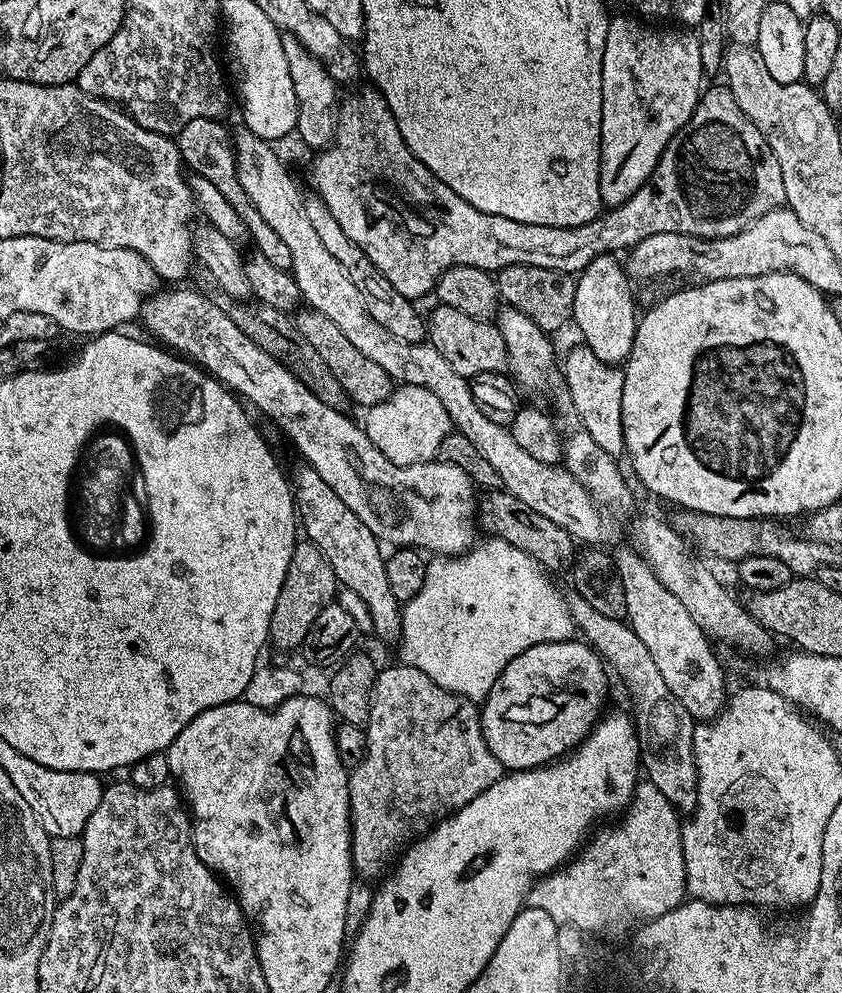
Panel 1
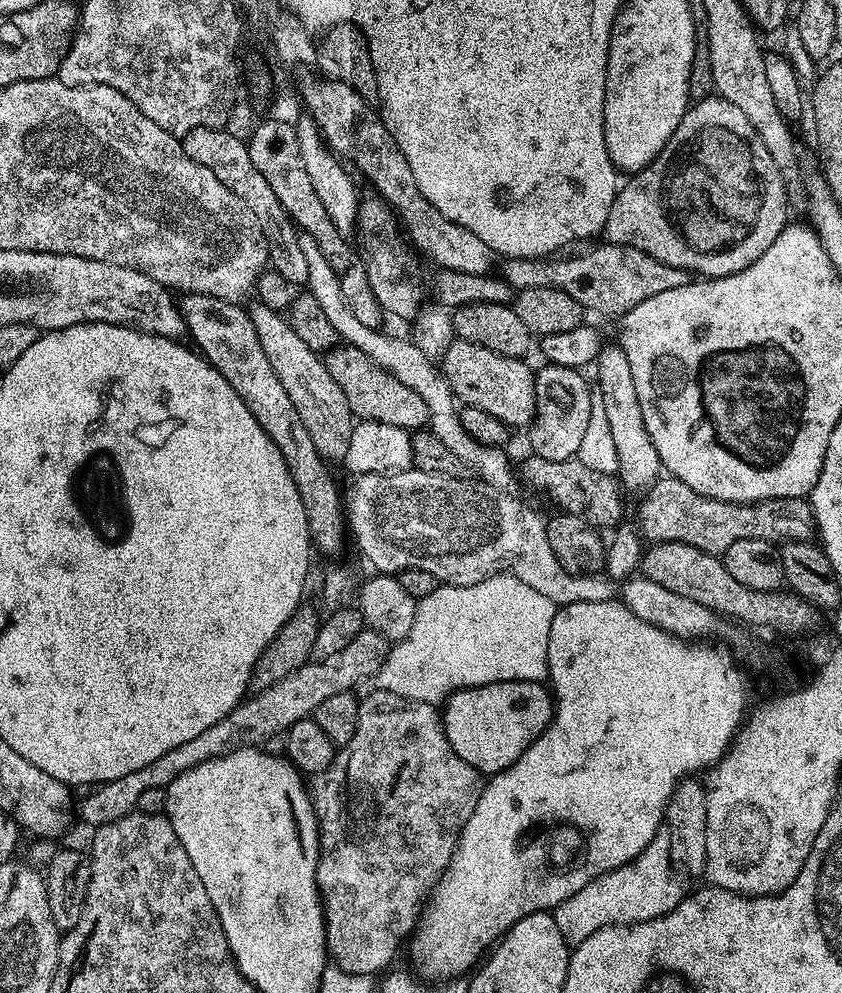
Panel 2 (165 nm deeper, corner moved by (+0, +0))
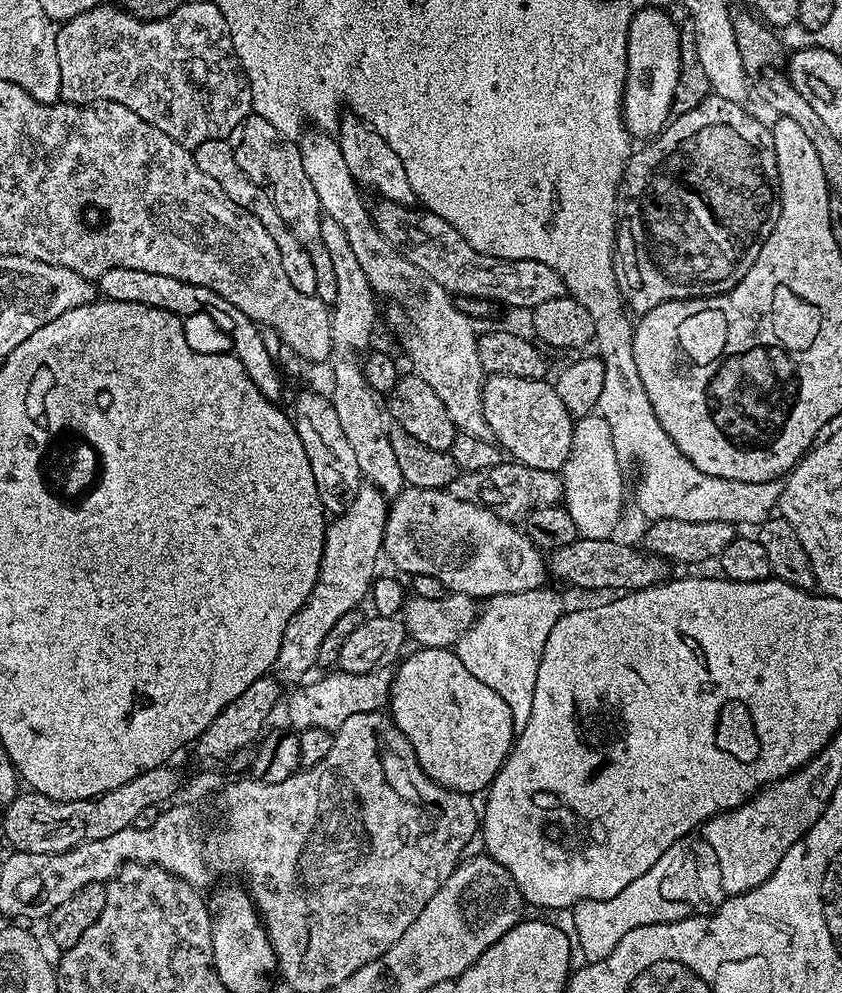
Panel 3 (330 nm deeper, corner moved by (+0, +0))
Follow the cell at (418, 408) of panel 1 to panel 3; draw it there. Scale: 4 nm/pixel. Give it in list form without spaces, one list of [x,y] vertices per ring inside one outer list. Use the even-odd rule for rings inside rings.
[[[364,486],[352,505],[325,527],[324,553],[314,590],[310,590],[310,598],[306,598],[298,614],[286,622],[286,630],[282,634],[274,665],[274,675],[281,685],[299,685],[305,679],[303,676],[311,668],[317,667],[318,650],[334,622],[338,622],[342,614],[357,611],[361,607],[360,603],[369,599],[372,583],[378,576],[376,563],[382,560],[384,527],[389,507],[384,493],[371,486]]]

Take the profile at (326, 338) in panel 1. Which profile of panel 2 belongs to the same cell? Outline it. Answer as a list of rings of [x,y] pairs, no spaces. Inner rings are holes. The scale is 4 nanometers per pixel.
[[[341,343],[323,353],[322,359],[326,370],[330,370],[330,378],[334,378],[342,394],[346,394],[346,402],[350,402],[353,417],[386,422],[386,426],[398,426],[409,430],[420,430],[427,425],[426,402],[422,402],[422,398],[418,398],[418,394],[414,394],[410,386],[404,386],[394,374],[380,368],[369,356],[362,354],[362,350],[358,350],[352,344]]]

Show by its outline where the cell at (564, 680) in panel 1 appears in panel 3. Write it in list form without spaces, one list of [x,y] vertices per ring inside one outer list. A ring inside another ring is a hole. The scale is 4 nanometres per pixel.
[[[417,647],[415,651],[399,661],[392,678],[390,715],[396,729],[410,742],[421,770],[443,788],[483,793],[518,735],[510,706],[486,682],[478,682],[452,648]]]

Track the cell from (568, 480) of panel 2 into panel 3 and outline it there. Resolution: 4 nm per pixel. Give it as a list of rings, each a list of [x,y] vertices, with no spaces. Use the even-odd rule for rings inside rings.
[[[501,462],[477,472],[461,471],[460,476],[450,482],[447,492],[454,494],[454,498],[462,498],[462,502],[482,504],[502,519],[516,522],[539,508],[557,507],[564,495],[564,481],[550,470],[534,470],[525,464]]]

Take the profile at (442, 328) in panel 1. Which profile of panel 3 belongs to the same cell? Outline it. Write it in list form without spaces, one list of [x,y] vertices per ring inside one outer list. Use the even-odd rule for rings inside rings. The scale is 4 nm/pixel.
[[[488,376],[482,390],[482,410],[495,443],[507,455],[509,452],[515,463],[555,473],[563,469],[572,446],[574,417],[562,406],[562,398],[547,379]]]

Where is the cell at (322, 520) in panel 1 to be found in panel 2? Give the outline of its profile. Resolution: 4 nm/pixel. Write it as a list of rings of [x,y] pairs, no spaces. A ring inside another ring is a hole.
[[[193,292],[187,293],[179,305],[187,335],[196,342],[200,355],[212,363],[214,370],[218,370],[230,386],[234,386],[238,398],[246,402],[246,410],[250,410],[258,426],[266,430],[266,438],[278,446],[278,454],[282,454],[282,462],[286,462],[286,470],[290,470],[290,478],[294,478],[294,486],[298,486],[298,498],[302,498],[302,506],[306,510],[315,551],[325,552],[328,556],[342,551],[344,536],[346,540],[342,488],[340,492],[328,469],[331,468],[329,461],[318,454],[318,446],[314,446],[302,417],[298,410],[294,410],[294,402],[290,402],[290,394],[286,394],[278,374],[274,374],[274,366],[270,366],[270,358],[266,358],[263,352],[262,342],[258,342],[258,330],[254,330],[251,315],[245,309],[243,312],[240,304]]]

